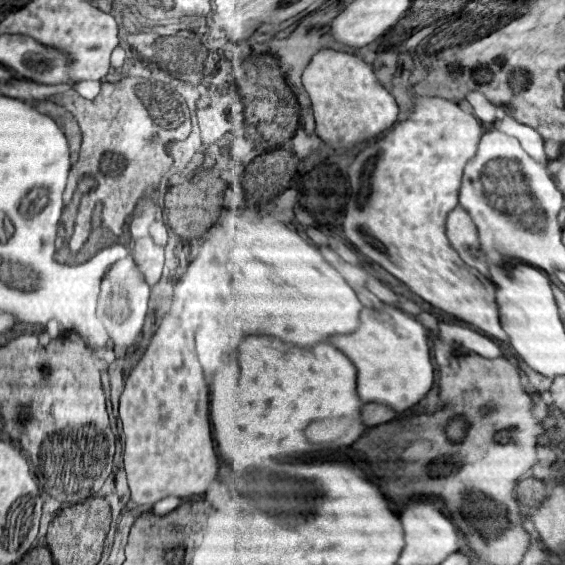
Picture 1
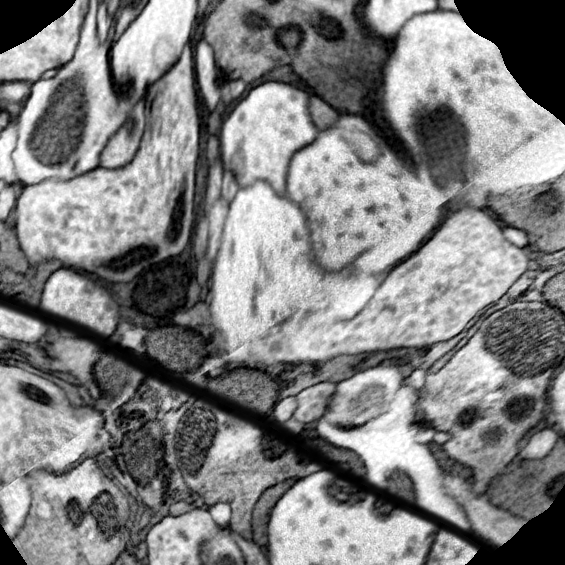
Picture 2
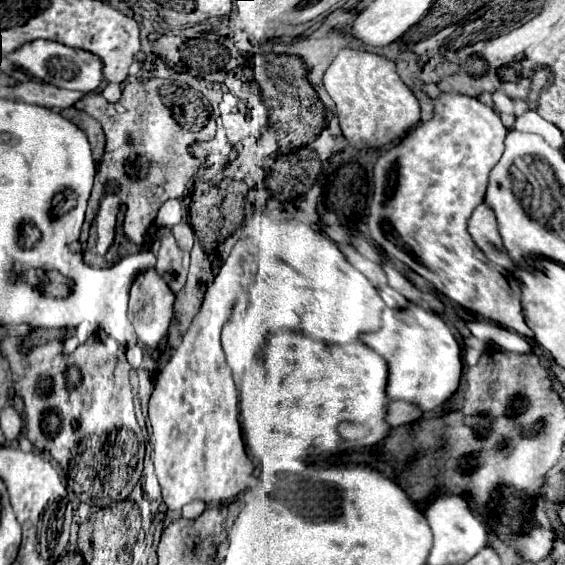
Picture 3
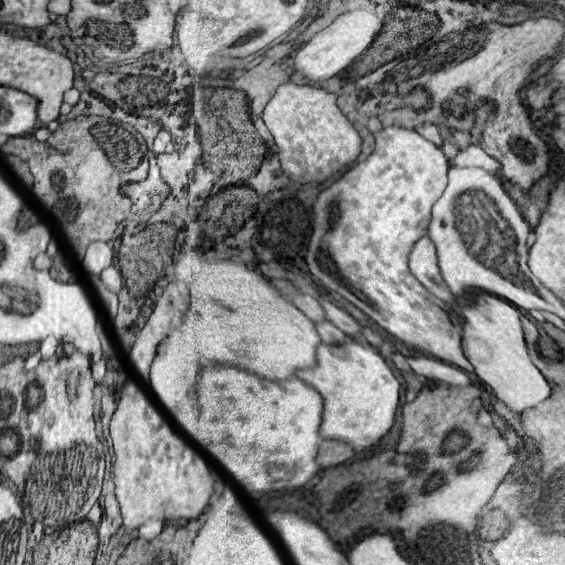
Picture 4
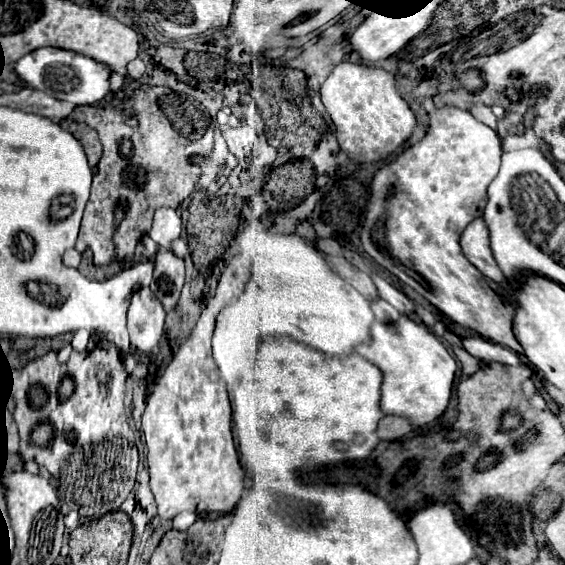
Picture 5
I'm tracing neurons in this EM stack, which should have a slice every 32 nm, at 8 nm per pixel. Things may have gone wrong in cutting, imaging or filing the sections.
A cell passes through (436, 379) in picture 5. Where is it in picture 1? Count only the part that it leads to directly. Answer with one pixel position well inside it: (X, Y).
(391, 351)

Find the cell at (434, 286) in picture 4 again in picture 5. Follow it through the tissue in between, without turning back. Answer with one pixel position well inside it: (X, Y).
(476, 243)

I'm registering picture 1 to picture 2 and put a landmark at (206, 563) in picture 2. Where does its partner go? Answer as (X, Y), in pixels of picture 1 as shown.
(57, 50)

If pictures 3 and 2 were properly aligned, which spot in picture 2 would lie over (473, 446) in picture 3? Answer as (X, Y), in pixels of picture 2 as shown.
(313, 35)

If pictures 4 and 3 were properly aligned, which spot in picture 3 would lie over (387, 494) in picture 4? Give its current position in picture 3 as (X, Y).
(456, 454)

